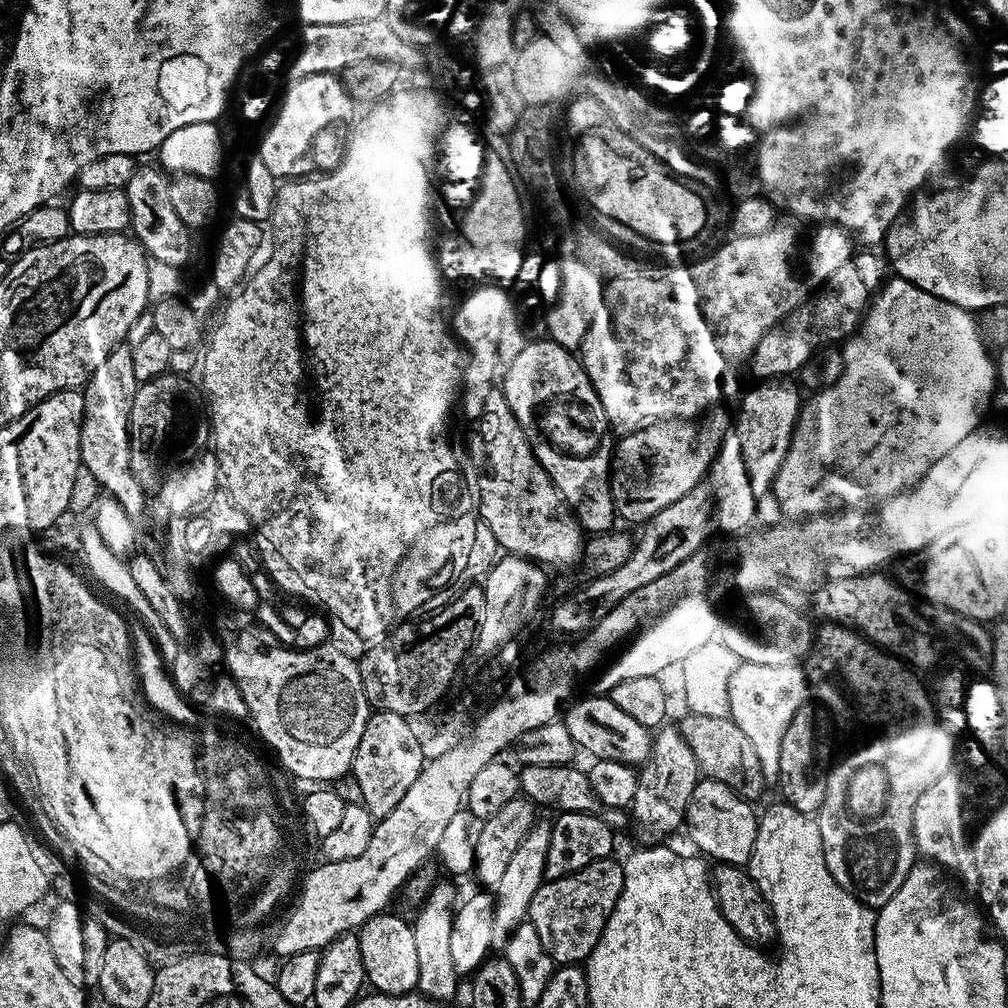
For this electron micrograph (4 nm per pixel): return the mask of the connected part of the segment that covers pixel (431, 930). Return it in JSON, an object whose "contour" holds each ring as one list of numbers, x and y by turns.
{"contour":[[433,883,422,903,416,920,411,921,414,930,414,943,418,949,418,982,416,988,421,997,447,1002,456,996,456,987,462,980,461,973,454,970,450,955,450,934,454,931,454,918,458,907,458,895,452,884]]}

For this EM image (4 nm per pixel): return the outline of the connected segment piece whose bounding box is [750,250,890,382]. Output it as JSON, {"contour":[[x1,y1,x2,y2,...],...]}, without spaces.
{"contour":[[860,251,853,254,846,262,842,262,838,270,834,270,830,286,825,287,815,297,816,301,813,299,807,307,797,308,792,315,775,324,760,339,756,351,750,357,752,372,756,375,757,381,788,378,799,373,815,352,821,351,825,346,836,346,836,343,839,345,847,341,848,337,859,329,872,297,879,292,881,284,890,272,885,257,879,251]]}

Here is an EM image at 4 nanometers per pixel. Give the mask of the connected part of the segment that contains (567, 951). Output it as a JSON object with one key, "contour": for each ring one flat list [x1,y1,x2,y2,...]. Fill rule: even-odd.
{"contour":[[608,857,560,879,545,881,534,896,528,911,529,923,534,925,546,952,558,966,576,966,592,955,600,941,601,932,622,894,624,865]]}

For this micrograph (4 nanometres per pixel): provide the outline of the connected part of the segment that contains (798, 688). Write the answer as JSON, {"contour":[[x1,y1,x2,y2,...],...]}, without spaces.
{"contour":[[737,663,728,674,728,694,726,697,727,715,750,738,754,746,754,751,758,753,758,762,762,766,765,785,772,786,780,779,780,747,782,738,786,734,789,722,796,713,797,708,801,707,804,696,804,676,800,672,786,668,771,668,770,666,758,666,757,664]]}

